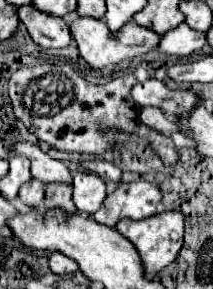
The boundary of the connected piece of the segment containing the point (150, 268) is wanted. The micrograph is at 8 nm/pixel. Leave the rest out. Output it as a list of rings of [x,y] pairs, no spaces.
[[[162,211],[156,213],[148,219],[120,219],[120,223],[116,223],[116,231],[122,233],[140,253],[142,263],[144,263],[144,271],[150,273],[158,273],[162,271],[166,265],[170,265],[178,251],[182,249],[182,241],[184,241],[184,213],[182,211]]]

